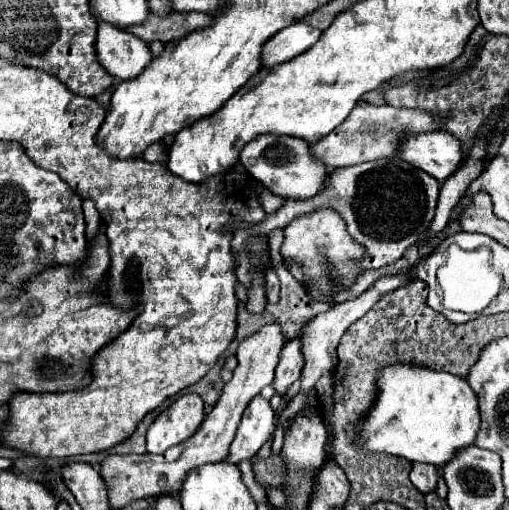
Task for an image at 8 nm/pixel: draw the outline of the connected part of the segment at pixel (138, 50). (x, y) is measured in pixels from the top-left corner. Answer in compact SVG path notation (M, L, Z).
M110 24L98 26L96 52L100 64L116 78L130 80L138 76L152 62L150 44L130 32L116 30Z

